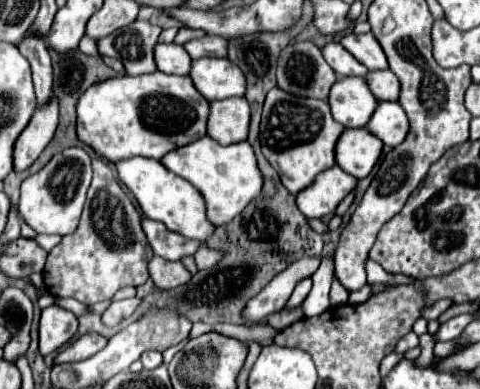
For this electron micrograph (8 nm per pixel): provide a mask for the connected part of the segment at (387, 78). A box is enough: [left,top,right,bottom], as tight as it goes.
[366,70,400,100]

